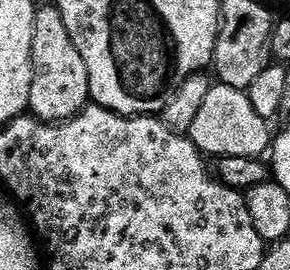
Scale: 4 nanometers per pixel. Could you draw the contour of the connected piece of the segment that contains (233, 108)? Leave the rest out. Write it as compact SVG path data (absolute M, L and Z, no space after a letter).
M217 82L207 94L199 114L188 130L188 137L201 153L209 158L261 158L270 151L270 121L263 119L259 110L251 106L248 92L240 92L231 86Z

